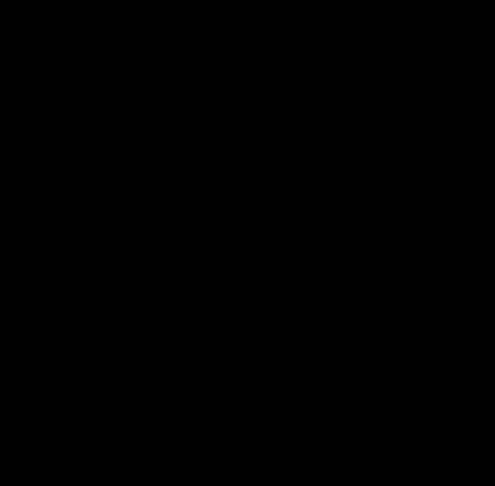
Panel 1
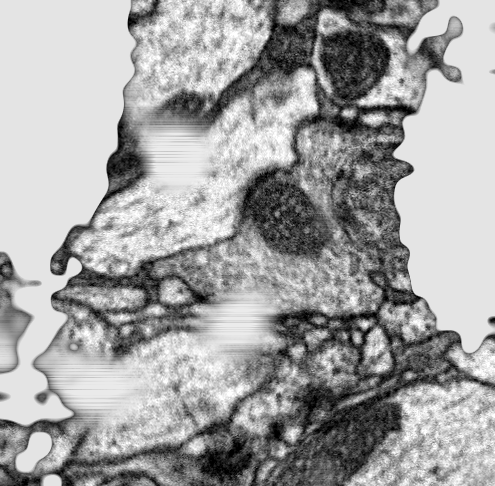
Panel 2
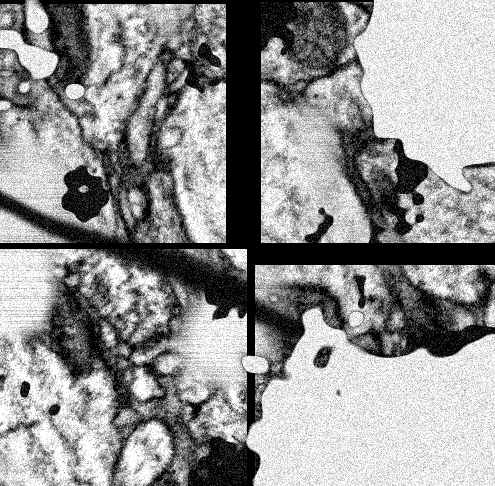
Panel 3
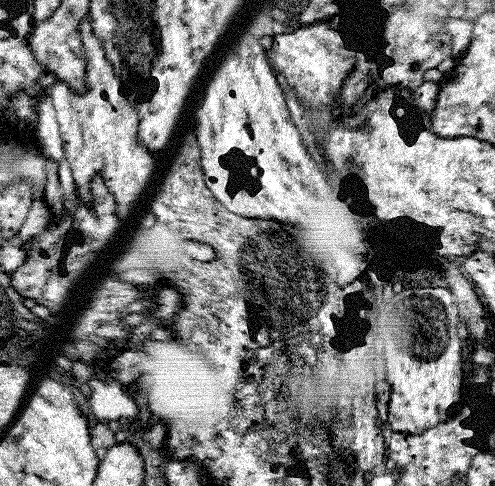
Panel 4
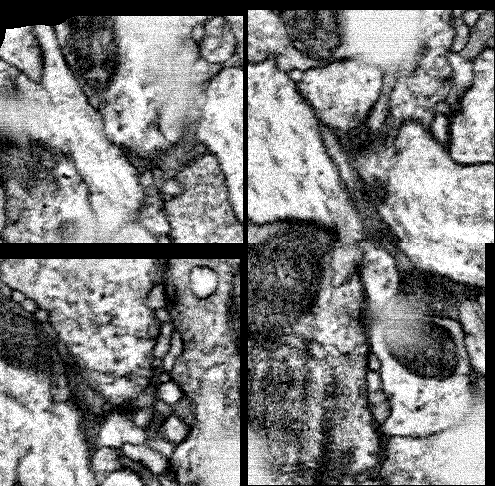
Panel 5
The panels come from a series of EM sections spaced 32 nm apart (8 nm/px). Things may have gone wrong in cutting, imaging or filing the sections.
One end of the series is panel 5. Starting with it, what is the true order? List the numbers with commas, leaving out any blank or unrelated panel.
5, 4, 3, 2

